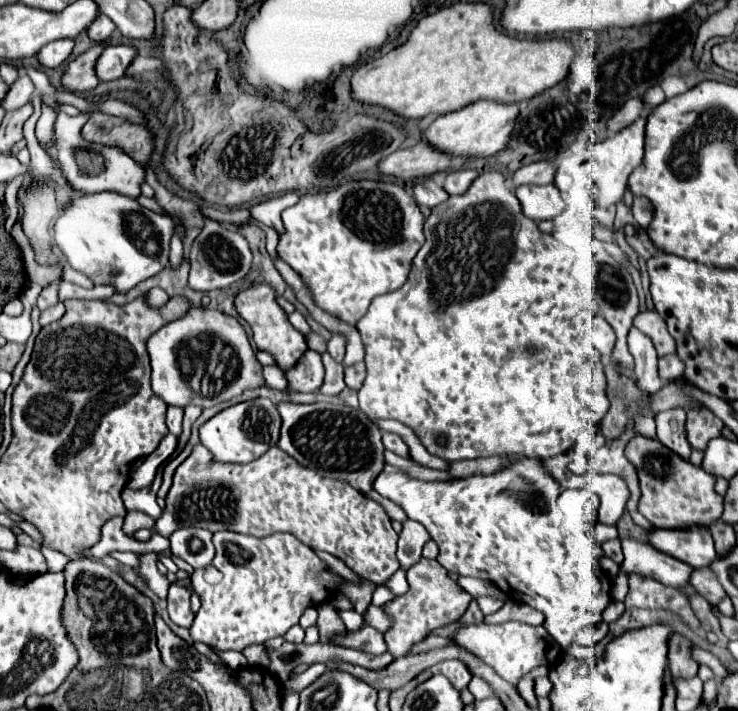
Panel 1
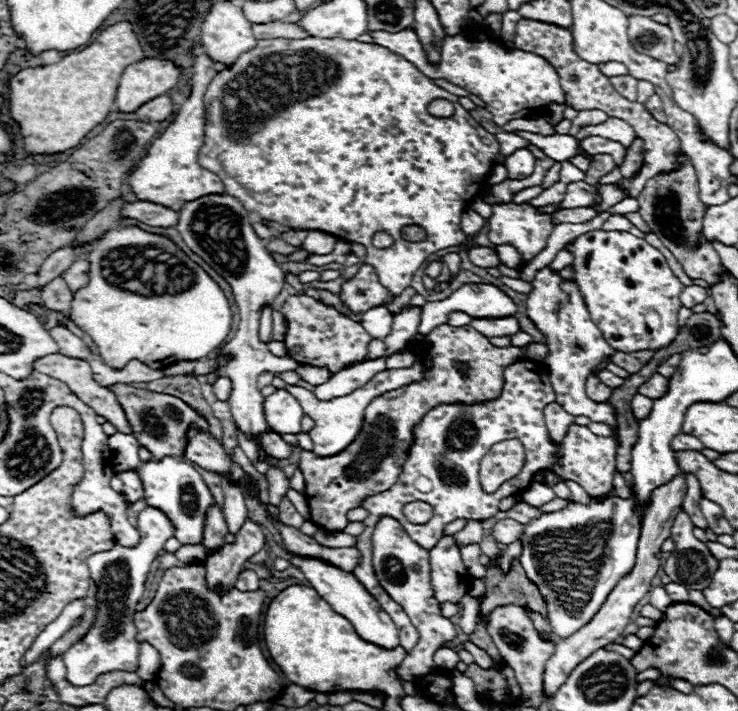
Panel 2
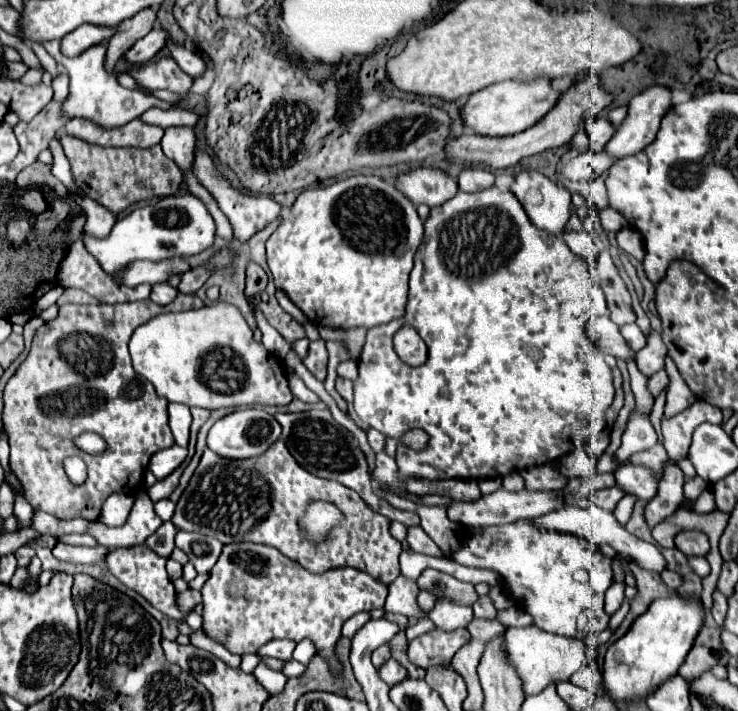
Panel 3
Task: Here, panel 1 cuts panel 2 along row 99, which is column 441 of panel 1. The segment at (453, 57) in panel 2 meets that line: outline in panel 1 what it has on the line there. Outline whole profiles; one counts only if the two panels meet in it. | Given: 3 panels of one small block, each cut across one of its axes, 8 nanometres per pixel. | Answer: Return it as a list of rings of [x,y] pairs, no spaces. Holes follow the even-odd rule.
[[[506,456],[510,464],[494,474],[474,474],[468,478],[454,478],[446,482],[424,482],[404,476],[386,464],[374,482],[380,496],[396,502],[408,518],[420,522],[430,538],[438,544],[438,562],[458,576],[484,578],[496,584],[506,596],[516,602],[530,604],[540,610],[546,620],[546,632],[560,644],[562,650],[572,646],[572,638],[578,630],[602,622],[602,610],[610,602],[610,584],[600,584],[598,558],[602,548],[590,542],[588,546],[568,546],[562,536],[560,522],[562,514],[556,506],[556,498],[562,492],[558,480],[546,470],[544,462],[530,456]]]

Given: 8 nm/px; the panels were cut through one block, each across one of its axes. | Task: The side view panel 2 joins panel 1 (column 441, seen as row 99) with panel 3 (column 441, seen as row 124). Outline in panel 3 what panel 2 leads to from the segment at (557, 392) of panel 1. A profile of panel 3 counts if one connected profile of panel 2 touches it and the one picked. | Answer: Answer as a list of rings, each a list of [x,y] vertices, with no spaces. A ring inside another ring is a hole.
[[[496,186],[480,190],[480,192],[458,192],[452,200],[448,200],[442,206],[436,206],[430,210],[426,222],[424,222],[424,274],[422,274],[422,284],[414,284],[408,294],[408,306],[406,306],[406,316],[402,320],[392,320],[390,324],[382,324],[376,328],[370,328],[366,334],[366,344],[362,348],[360,360],[358,360],[358,378],[354,382],[354,410],[358,418],[368,424],[370,428],[376,428],[384,436],[400,438],[404,432],[412,428],[420,428],[428,434],[428,444],[422,452],[414,452],[404,444],[398,444],[396,450],[396,464],[398,464],[398,478],[404,484],[410,478],[420,478],[420,480],[446,480],[446,478],[502,478],[512,472],[522,472],[530,466],[540,466],[546,462],[554,462],[560,456],[566,456],[574,450],[572,444],[572,434],[568,420],[582,418],[580,412],[604,412],[608,404],[614,398],[614,386],[612,386],[612,372],[604,362],[604,356],[600,356],[598,348],[586,340],[584,326],[590,318],[604,314],[606,300],[604,294],[600,292],[598,286],[594,286],[590,270],[586,262],[572,254],[570,248],[554,234],[542,232],[536,228],[528,214],[524,212],[522,204],[512,196],[512,192],[502,192]],[[402,324],[410,324],[420,338],[428,346],[428,358],[422,366],[414,368],[404,364],[398,354],[392,348],[392,336],[402,328]]]

